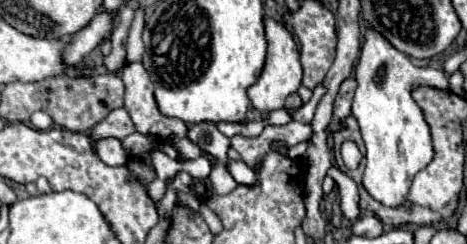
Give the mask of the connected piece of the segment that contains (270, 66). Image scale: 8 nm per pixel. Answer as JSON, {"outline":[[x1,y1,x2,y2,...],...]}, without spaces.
{"outline":[[265,19,265,33,267,33,267,45,269,45,267,59,265,59,265,65,263,65,259,79,247,89,247,97,249,97,251,105,261,113,281,109,285,99,299,89,301,77,303,77,297,45,293,41,293,35,285,29,285,25,277,23,275,19]]}

